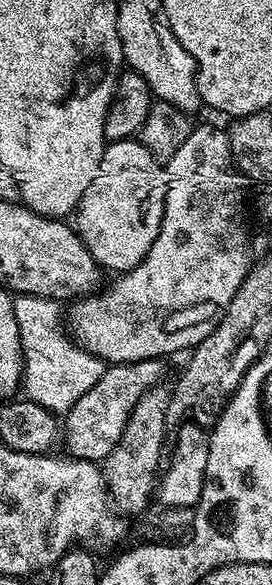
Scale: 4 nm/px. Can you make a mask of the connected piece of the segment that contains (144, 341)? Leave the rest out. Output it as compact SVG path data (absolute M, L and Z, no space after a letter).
M196 125L185 140L185 144L181 144L181 148L177 148L177 152L173 152L173 156L165 163L165 169L167 172L167 195L165 196L163 223L157 232L157 240L153 240L153 248L145 256L145 260L131 270L120 273L118 275L119 282L113 283L108 290L103 288L96 293L88 294L86 298L78 299L72 305L75 307L72 308L71 314L69 310L69 333L71 337L84 350L100 358L104 364L144 362L150 358L162 359L163 354L175 354L178 350L190 351L201 340L205 340L205 336L209 336L209 332L213 332L213 328L217 328L225 308L229 308L229 300L233 300L233 296L237 296L237 288L241 288L249 269L249 261L247 262L247 214L243 211L245 179L239 173L235 160L231 156L227 130L223 128L218 130L215 126Z

